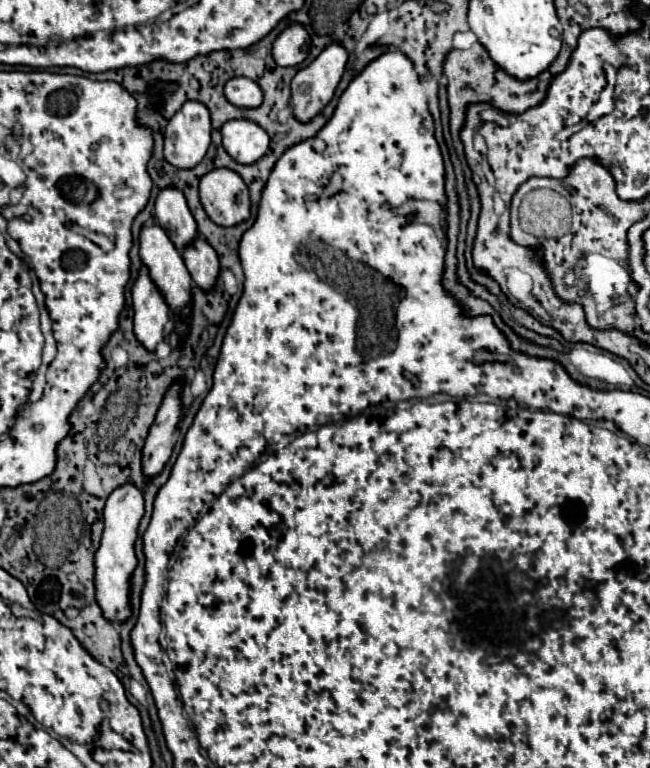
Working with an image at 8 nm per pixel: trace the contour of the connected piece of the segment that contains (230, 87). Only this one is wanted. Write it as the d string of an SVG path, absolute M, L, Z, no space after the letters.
M235 76L235 78L227 80L225 96L231 104L243 106L243 108L255 108L263 102L261 88L253 80L243 78L243 76Z

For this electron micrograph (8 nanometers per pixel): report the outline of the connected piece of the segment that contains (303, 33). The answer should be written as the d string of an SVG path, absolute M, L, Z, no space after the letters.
M291 24L273 42L273 58L279 66L295 66L307 58L309 48L311 40L307 30L299 24Z

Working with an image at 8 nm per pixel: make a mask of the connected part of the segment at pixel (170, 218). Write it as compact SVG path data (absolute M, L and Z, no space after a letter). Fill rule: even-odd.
M163 188L155 200L155 220L181 250L197 236L197 224L181 190Z

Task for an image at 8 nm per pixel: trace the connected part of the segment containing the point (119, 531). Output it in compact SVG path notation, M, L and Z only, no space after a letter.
M123 484L115 488L105 504L103 518L105 518L105 530L101 546L95 554L95 590L97 590L97 602L103 610L103 616L113 622L123 622L131 616L129 610L129 576L133 574L137 566L137 558L133 552L133 544L137 540L137 526L145 514L143 506L143 492L135 484Z

